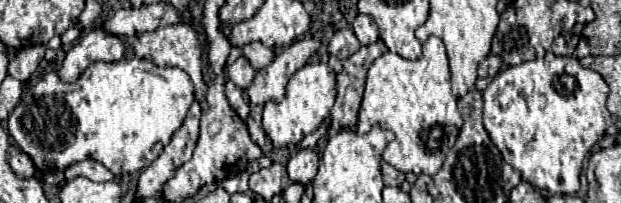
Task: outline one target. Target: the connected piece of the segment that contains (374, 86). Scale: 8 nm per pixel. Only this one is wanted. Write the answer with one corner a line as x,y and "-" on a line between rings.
428,37
422,45
422,57
416,61
402,59
396,53
380,55
368,69
366,91
362,99
362,107
358,113
358,129
356,133
368,133
374,125
392,131
396,137
384,149
384,161
402,173
426,173
434,175
446,153
454,147
454,141
464,125
456,97
450,91
450,71
444,43
438,37

